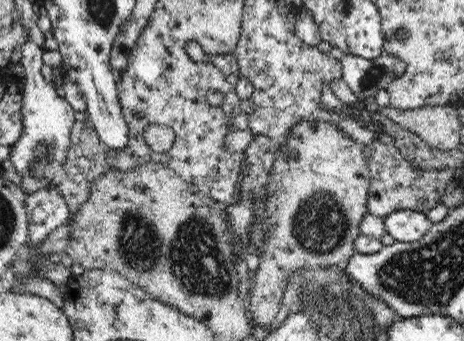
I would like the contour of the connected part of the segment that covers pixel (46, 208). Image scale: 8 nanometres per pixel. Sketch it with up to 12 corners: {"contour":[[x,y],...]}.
{"contour":[[57,185],[25,198],[28,243],[41,247],[70,219]]}

